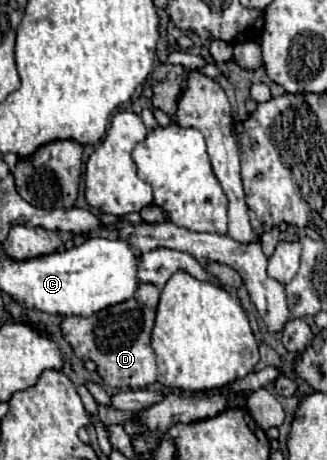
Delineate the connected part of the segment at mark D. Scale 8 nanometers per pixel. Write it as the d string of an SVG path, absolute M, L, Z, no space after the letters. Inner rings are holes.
M143 283L135 297L131 301L123 301L123 305L107 307L91 317L63 317L63 336L79 359L91 359L97 363L97 373L107 385L141 389L157 379L155 353L151 349L157 303L159 291L155 285Z

